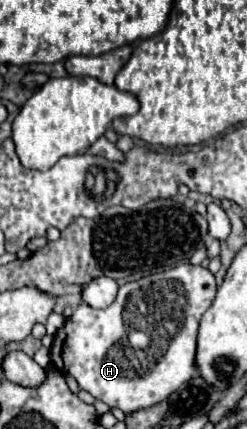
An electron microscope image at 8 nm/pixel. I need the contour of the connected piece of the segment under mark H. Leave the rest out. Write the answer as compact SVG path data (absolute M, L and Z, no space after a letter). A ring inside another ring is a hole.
M191 263L173 267L173 269L169 269L169 271L161 273L161 275L149 275L149 277L143 277L143 279L139 279L139 281L131 281L131 283L119 287L119 295L117 295L117 299L115 299L109 307L105 307L105 309L93 309L93 307L89 307L87 303L81 303L81 305L73 311L73 315L65 321L65 325L63 325L63 327L59 329L59 333L55 335L55 341L53 341L53 347L51 347L51 363L53 363L59 371L71 373L71 375L77 379L79 387L85 389L85 391L89 391L95 399L107 403L109 407L119 407L123 413L137 411L137 409L141 409L141 407L151 407L153 403L161 403L161 399L167 399L173 391L177 391L183 383L187 383L187 381L197 373L197 369L195 369L197 327L199 327L199 321L201 321L203 313L205 313L205 311L209 309L209 305L213 303L215 293L217 293L217 285L215 285L213 273L211 273L209 269L205 269L205 267L201 267L201 265L191 265ZM165 337L171 337L167 349L163 349Z

